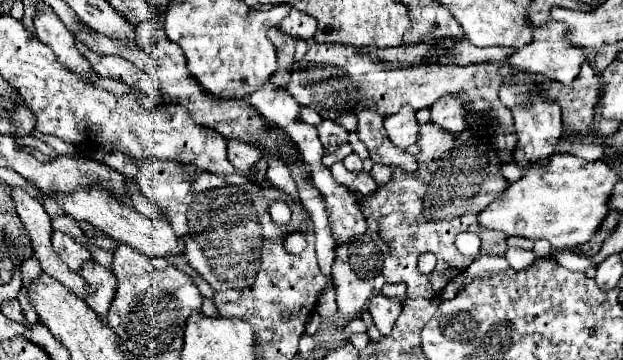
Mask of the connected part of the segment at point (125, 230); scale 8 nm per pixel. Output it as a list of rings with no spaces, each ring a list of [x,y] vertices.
[[[88,190],[88,194],[74,194],[72,198],[64,198],[64,194],[54,196],[56,202],[66,210],[66,214],[74,220],[86,220],[92,226],[100,228],[104,234],[114,238],[120,244],[128,244],[152,258],[170,258],[180,256],[184,252],[184,242],[174,234],[172,226],[164,220],[150,220],[144,214],[136,212],[124,202],[116,202],[116,198],[108,198],[108,194],[100,194],[100,190]]]

